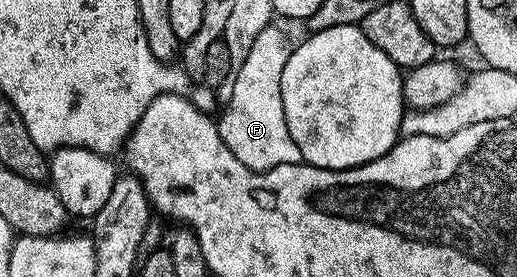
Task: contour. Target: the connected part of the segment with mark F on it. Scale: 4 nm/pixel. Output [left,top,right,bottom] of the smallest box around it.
[218,25,302,169]

